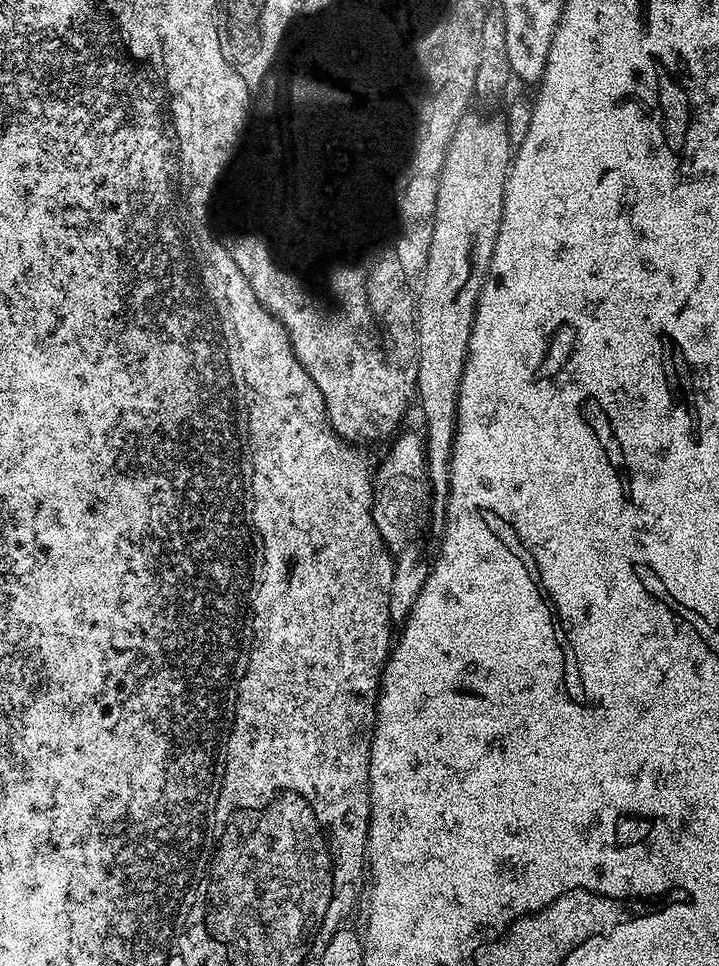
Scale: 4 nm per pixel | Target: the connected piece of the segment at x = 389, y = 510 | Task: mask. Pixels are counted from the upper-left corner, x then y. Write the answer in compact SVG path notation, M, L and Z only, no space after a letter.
M403 429L394 439L380 468L373 475L372 513L378 532L389 551L398 554L415 543L425 530L434 506L432 485L429 482L428 454L425 433Z

